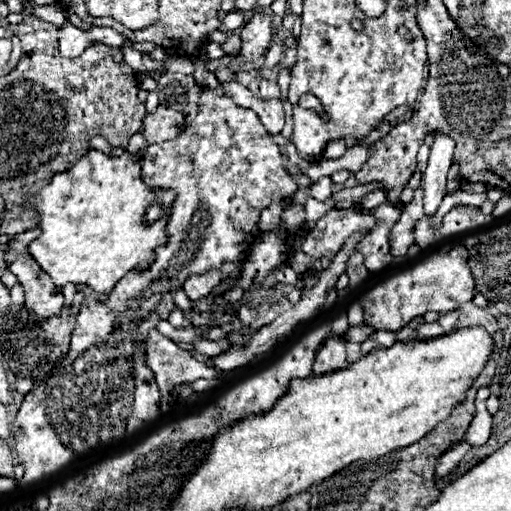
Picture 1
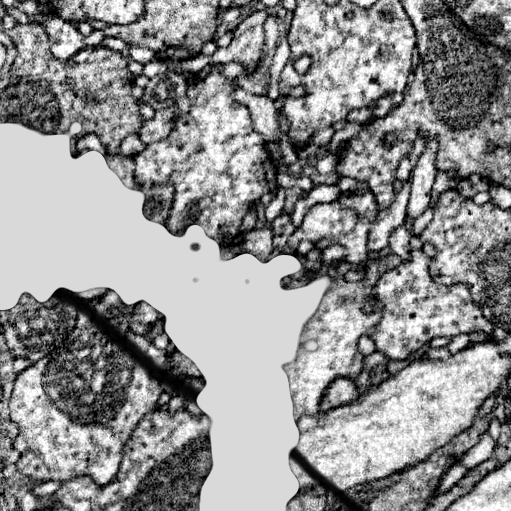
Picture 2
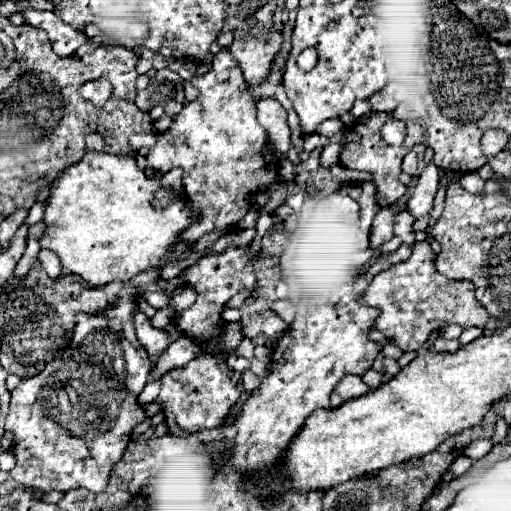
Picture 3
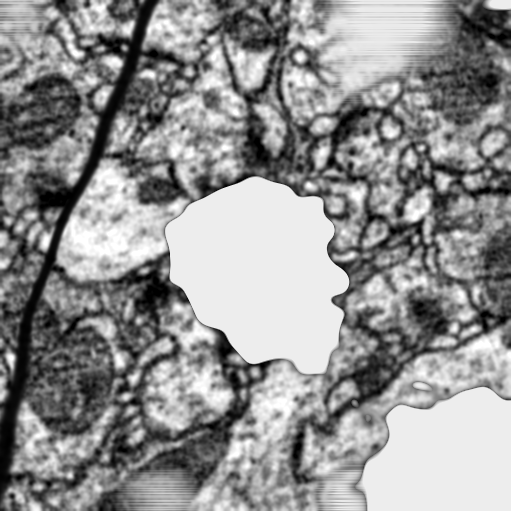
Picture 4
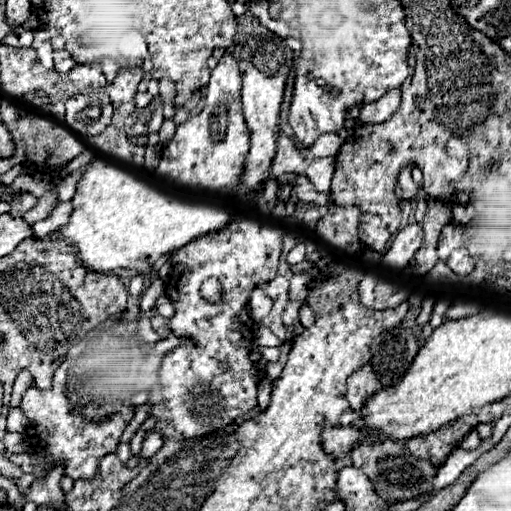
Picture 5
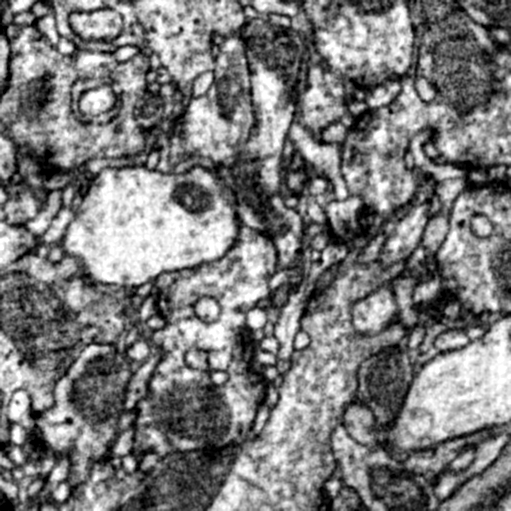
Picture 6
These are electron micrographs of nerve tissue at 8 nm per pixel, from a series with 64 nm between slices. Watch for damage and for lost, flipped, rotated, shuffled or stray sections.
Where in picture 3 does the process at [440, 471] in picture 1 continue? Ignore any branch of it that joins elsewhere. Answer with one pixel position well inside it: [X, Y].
[462, 465]

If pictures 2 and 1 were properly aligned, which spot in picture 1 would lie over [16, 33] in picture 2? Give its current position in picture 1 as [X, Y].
[20, 33]

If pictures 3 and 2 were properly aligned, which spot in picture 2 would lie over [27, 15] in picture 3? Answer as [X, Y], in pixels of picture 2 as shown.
[25, 19]

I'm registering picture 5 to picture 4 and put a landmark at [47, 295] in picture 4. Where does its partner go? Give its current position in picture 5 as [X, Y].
[67, 284]

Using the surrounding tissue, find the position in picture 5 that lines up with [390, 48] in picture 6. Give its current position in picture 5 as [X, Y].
[386, 57]

